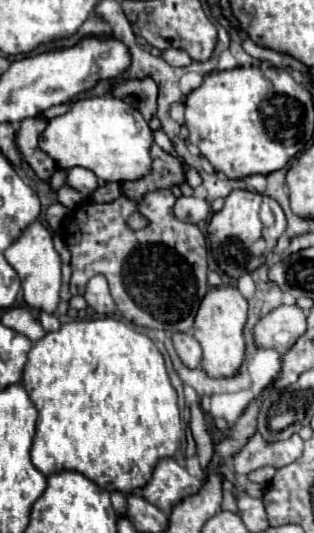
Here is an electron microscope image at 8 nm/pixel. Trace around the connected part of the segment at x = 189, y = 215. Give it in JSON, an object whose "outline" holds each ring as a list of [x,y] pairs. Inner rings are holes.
{"outline":[[[178,197],[176,205],[174,205],[174,213],[176,217],[180,217],[180,221],[204,221],[210,213],[210,205],[204,199],[198,197]]]}

